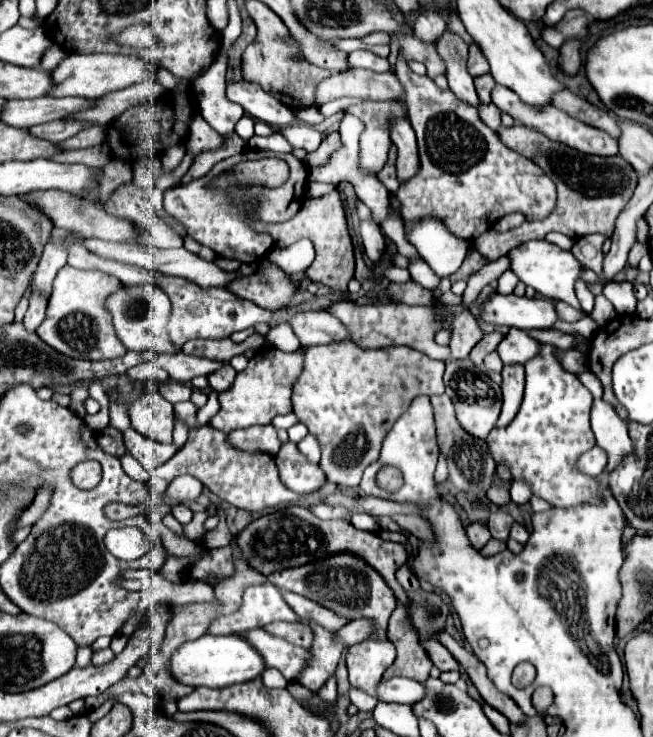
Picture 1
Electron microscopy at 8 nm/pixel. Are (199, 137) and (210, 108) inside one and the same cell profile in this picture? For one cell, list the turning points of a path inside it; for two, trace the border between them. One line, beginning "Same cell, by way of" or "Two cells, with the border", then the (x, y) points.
Two cells, with the border (199, 111), (203, 119), (215, 131), (226, 136)

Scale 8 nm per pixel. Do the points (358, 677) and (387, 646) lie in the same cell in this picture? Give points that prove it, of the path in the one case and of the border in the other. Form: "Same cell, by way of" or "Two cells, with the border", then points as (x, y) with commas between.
Same cell, by way of (371, 663)

